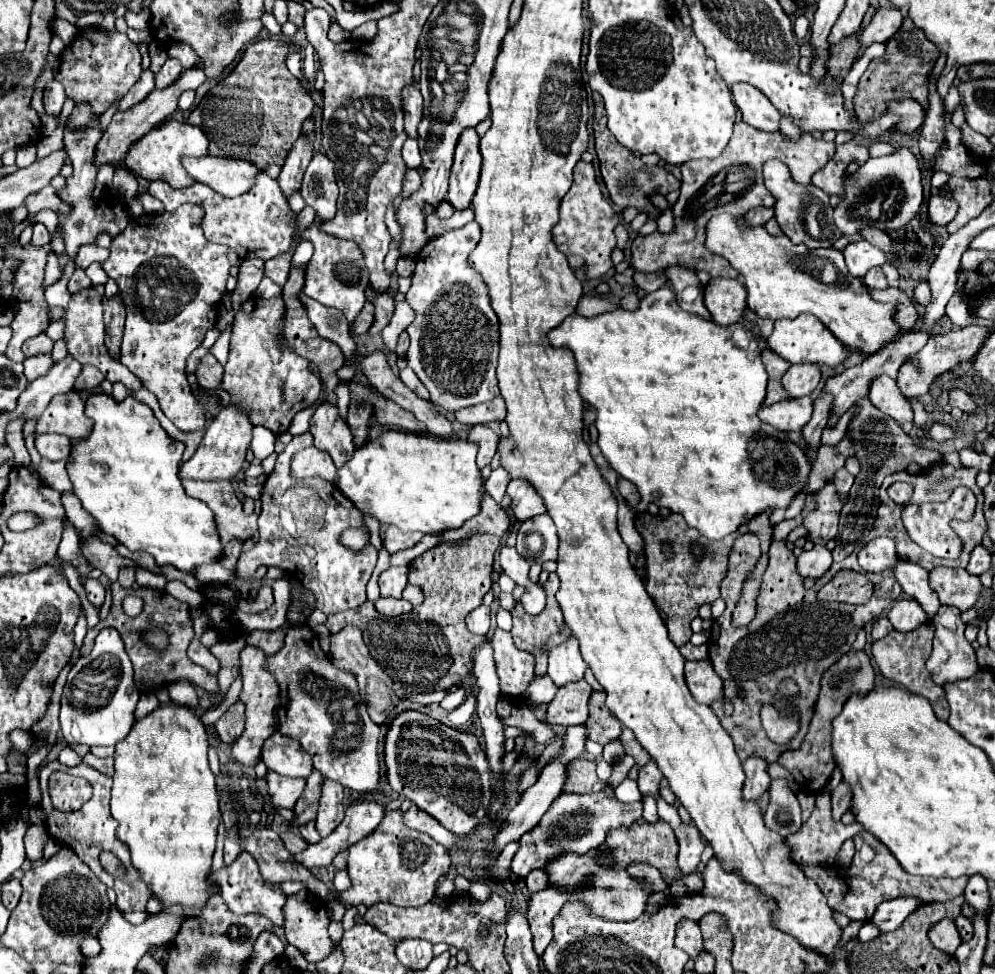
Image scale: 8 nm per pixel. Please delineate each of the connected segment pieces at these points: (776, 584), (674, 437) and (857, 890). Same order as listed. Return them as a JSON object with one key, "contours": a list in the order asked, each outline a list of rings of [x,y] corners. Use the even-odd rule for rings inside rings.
{"contours":[[[[743,533],[735,539],[735,545],[731,549],[729,557],[729,571],[727,577],[721,583],[721,597],[727,603],[723,615],[713,621],[711,627],[711,639],[709,639],[709,659],[713,663],[715,673],[723,679],[723,693],[733,701],[733,715],[723,715],[723,701],[713,701],[711,709],[719,717],[723,729],[731,735],[735,743],[735,751],[741,761],[749,757],[765,759],[767,763],[773,763],[779,759],[779,755],[785,749],[797,749],[807,733],[809,721],[813,717],[813,705],[819,695],[819,683],[821,673],[825,673],[841,655],[851,651],[853,641],[857,637],[857,631],[881,617],[893,601],[899,599],[901,587],[897,585],[893,573],[865,573],[855,559],[855,553],[851,553],[841,563],[833,563],[825,577],[817,579],[817,583],[811,589],[805,589],[801,575],[795,571],[797,558],[793,551],[785,545],[785,541],[773,541],[769,547],[769,567],[763,575],[763,589],[757,597],[757,615],[751,621],[749,629],[735,629],[731,625],[731,613],[735,609],[735,603],[741,593],[741,585],[745,577],[753,570],[756,561],[761,556],[760,541],[755,533]],[[839,569],[855,569],[865,573],[871,583],[875,585],[873,597],[865,605],[845,605],[845,603],[821,603],[817,601],[817,591],[835,577]],[[785,679],[793,679],[799,687],[799,693],[791,701],[775,701],[775,689],[779,689],[779,683]],[[765,703],[775,705],[775,709],[781,715],[795,715],[799,719],[799,731],[787,745],[775,745],[767,739],[759,711]]],[[[661,287],[661,289],[641,297],[639,309],[635,309],[635,311],[627,311],[623,307],[617,307],[615,311],[601,313],[597,317],[583,317],[579,313],[573,313],[559,327],[551,329],[547,333],[547,337],[555,347],[569,347],[575,353],[579,375],[581,375],[579,377],[581,393],[587,399],[587,403],[591,403],[597,412],[594,423],[598,431],[597,445],[599,445],[601,453],[605,455],[605,459],[611,463],[611,467],[623,479],[629,479],[637,485],[637,489],[643,497],[641,503],[637,505],[639,511],[645,511],[649,503],[655,503],[659,507],[671,509],[673,513],[681,513],[685,517],[687,525],[697,529],[703,537],[723,539],[729,533],[733,533],[739,525],[743,525],[751,517],[755,517],[757,513],[773,511],[777,507],[787,507],[791,503],[791,499],[807,485],[811,463],[807,461],[803,449],[799,445],[791,443],[789,439],[785,439],[781,431],[773,429],[771,425],[765,425],[757,417],[757,409],[761,407],[763,397],[765,397],[765,389],[767,389],[767,373],[761,363],[761,349],[757,345],[757,339],[745,327],[745,323],[733,323],[729,327],[721,327],[713,321],[705,321],[701,317],[689,315],[675,301],[675,293],[669,287]]],[[[855,835],[853,837],[855,841],[855,853],[852,863],[846,870],[850,870],[850,882],[846,879],[844,873],[844,879],[838,875],[838,870],[835,870],[834,866],[817,866],[809,867],[805,869],[805,875],[809,879],[813,879],[819,889],[823,891],[823,895],[827,897],[827,903],[831,909],[839,909],[844,911],[844,914],[851,920],[869,921],[869,917],[873,917],[877,905],[881,905],[883,901],[889,901],[889,899],[897,899],[897,897],[917,897],[921,899],[923,903],[931,903],[931,901],[949,901],[949,899],[955,899],[957,895],[963,895],[963,889],[967,885],[967,877],[959,877],[959,879],[925,879],[925,877],[909,877],[909,873],[905,873],[905,869],[901,869],[901,865],[897,865],[897,859],[893,857],[893,853],[889,853],[889,849],[885,849],[885,845],[881,845],[875,837],[869,837],[869,835]],[[863,845],[869,845],[873,851],[875,851],[875,857],[871,861],[863,861],[861,859],[861,849]]]]}

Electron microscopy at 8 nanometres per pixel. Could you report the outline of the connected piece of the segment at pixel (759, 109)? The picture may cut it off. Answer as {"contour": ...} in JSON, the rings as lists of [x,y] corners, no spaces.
{"contour":[[[735,83],[731,91],[737,109],[741,109],[743,113],[745,123],[761,131],[777,131],[777,121],[781,115],[777,109],[773,109],[773,103],[757,87],[749,83]]]}

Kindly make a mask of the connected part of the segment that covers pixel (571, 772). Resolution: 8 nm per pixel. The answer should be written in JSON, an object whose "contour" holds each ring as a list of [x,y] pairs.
{"contour":[[[579,759],[567,765],[567,781],[563,785],[563,793],[599,793],[603,791],[609,797],[615,797],[613,787],[607,781],[601,781],[595,773],[595,763],[587,759]]]}

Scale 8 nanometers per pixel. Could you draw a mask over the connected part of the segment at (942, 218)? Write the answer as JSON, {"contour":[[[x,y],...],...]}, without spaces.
{"contour":[[[933,195],[929,199],[929,207],[927,207],[927,219],[935,225],[945,227],[957,213],[957,205],[953,205],[953,201],[949,201],[947,197],[939,197]]]}

